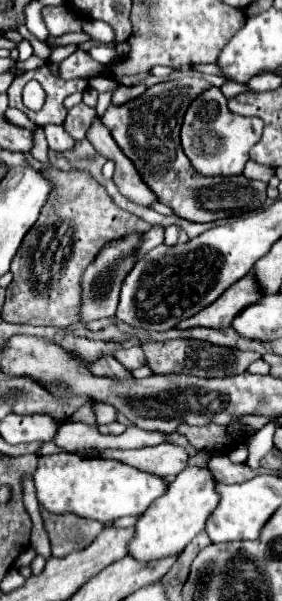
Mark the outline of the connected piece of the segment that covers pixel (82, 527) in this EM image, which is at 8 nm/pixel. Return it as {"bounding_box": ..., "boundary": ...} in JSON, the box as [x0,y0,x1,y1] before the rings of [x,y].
{"bounding_box":[40,508,102,558],"boundary":[[[40,508],[40,514],[50,536],[52,556],[56,558],[70,554],[72,550],[86,548],[102,532],[102,524],[98,520],[84,520],[72,514],[52,516],[44,512],[44,508]]]}

